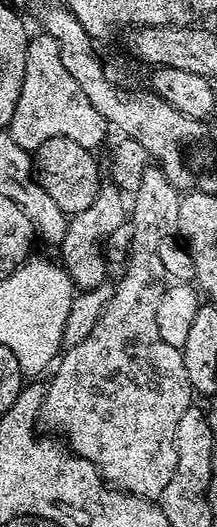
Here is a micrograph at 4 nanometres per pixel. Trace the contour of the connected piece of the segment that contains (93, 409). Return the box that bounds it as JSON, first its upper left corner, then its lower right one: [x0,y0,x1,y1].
[39,166,195,501]

